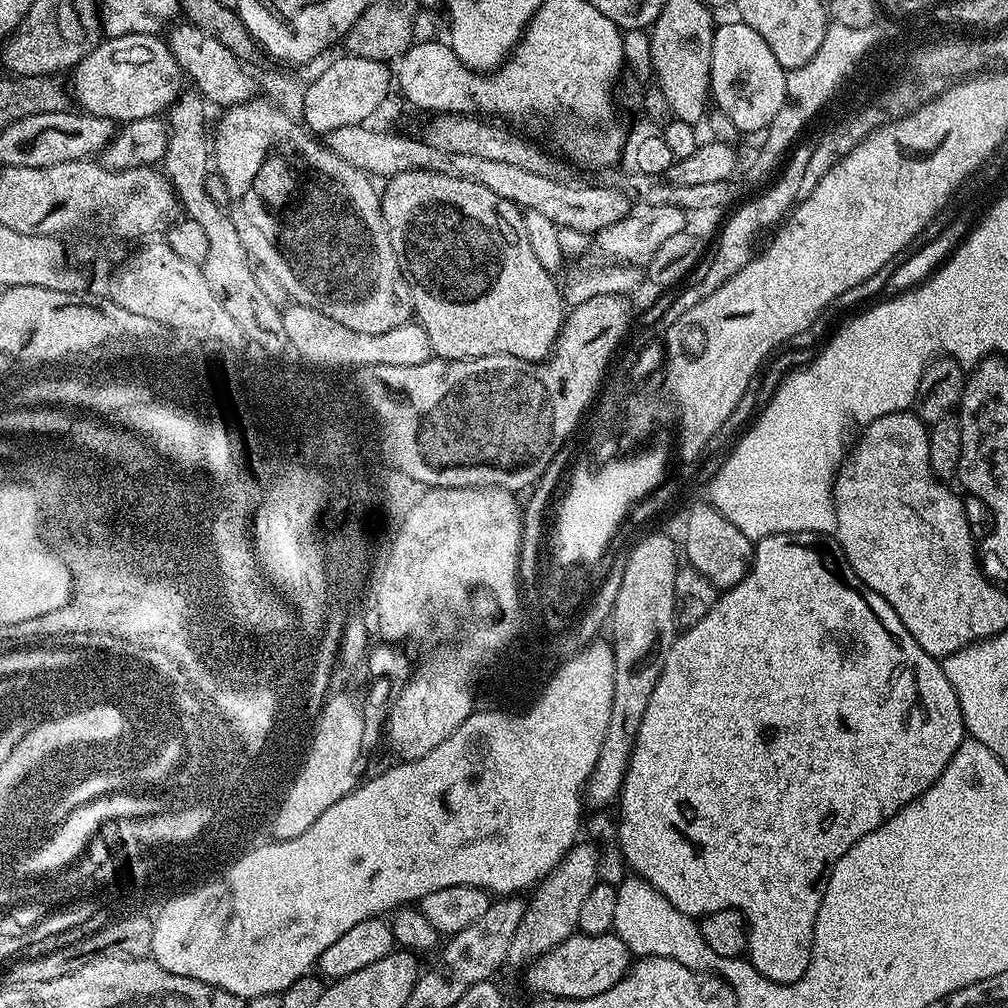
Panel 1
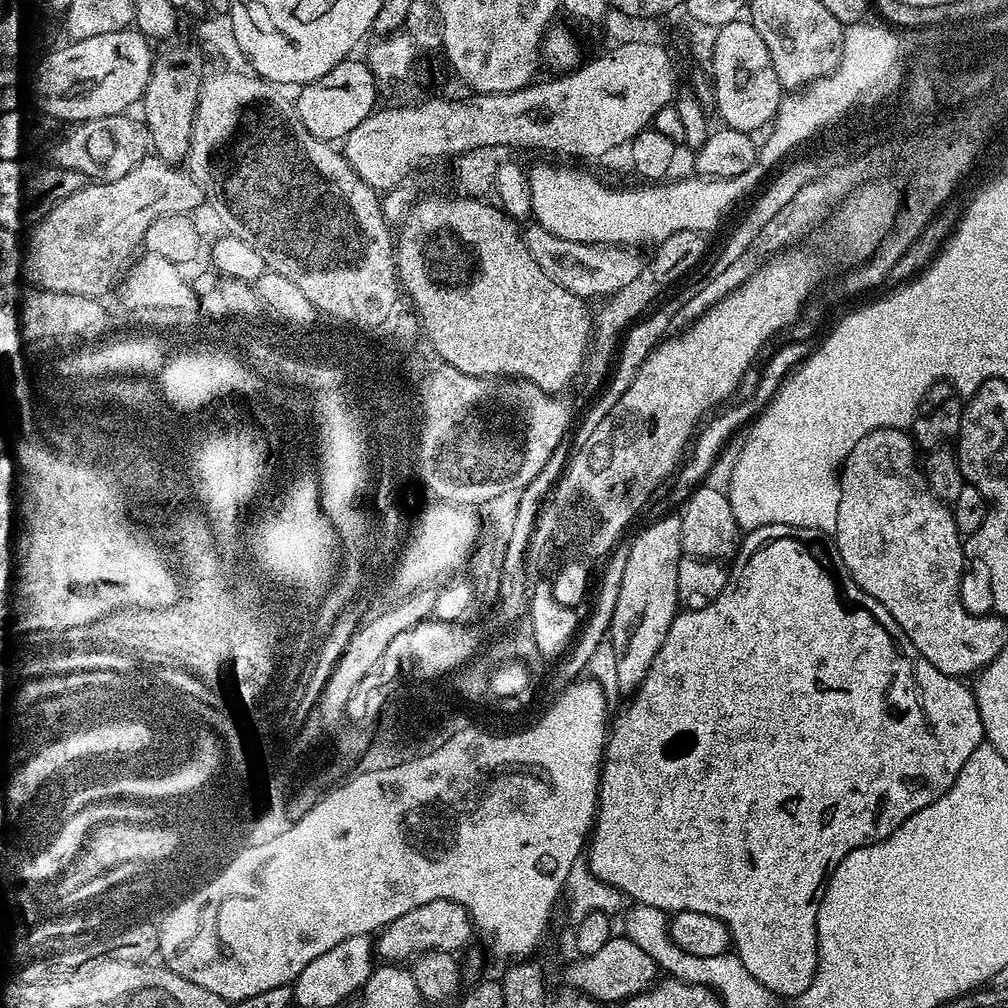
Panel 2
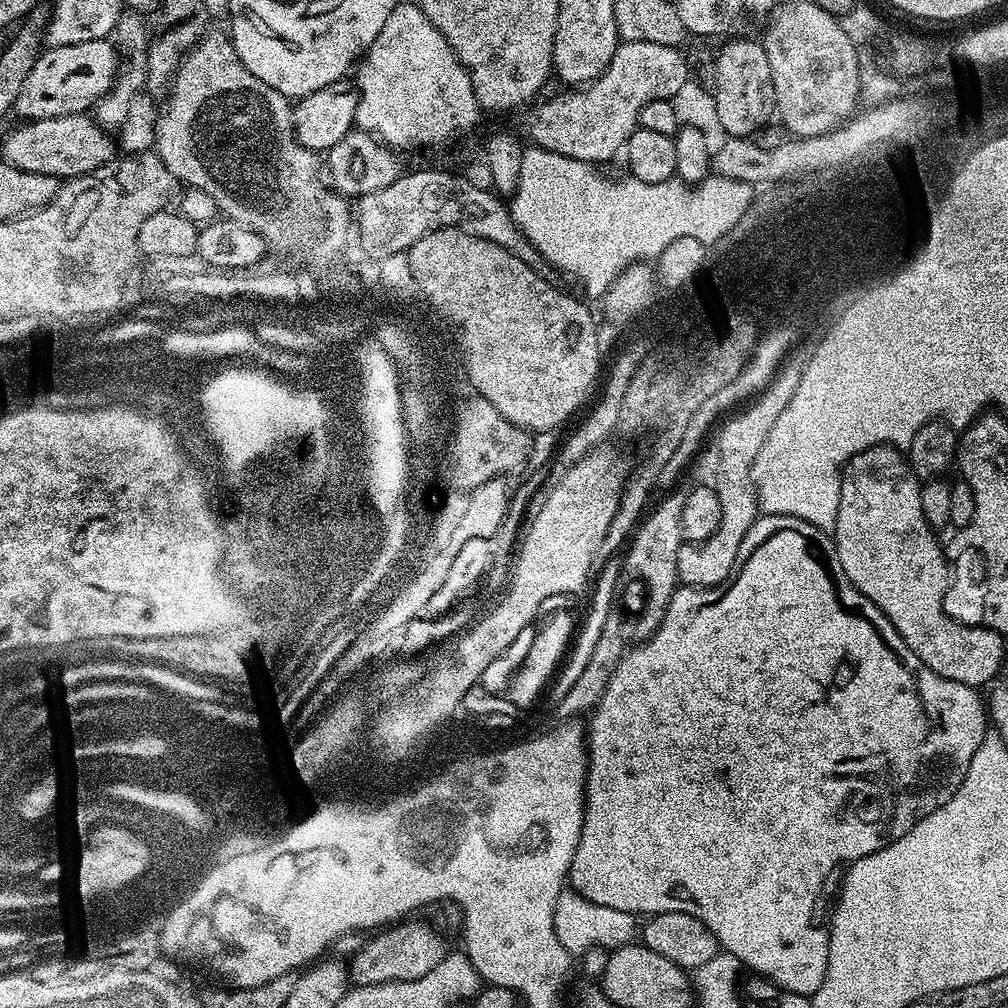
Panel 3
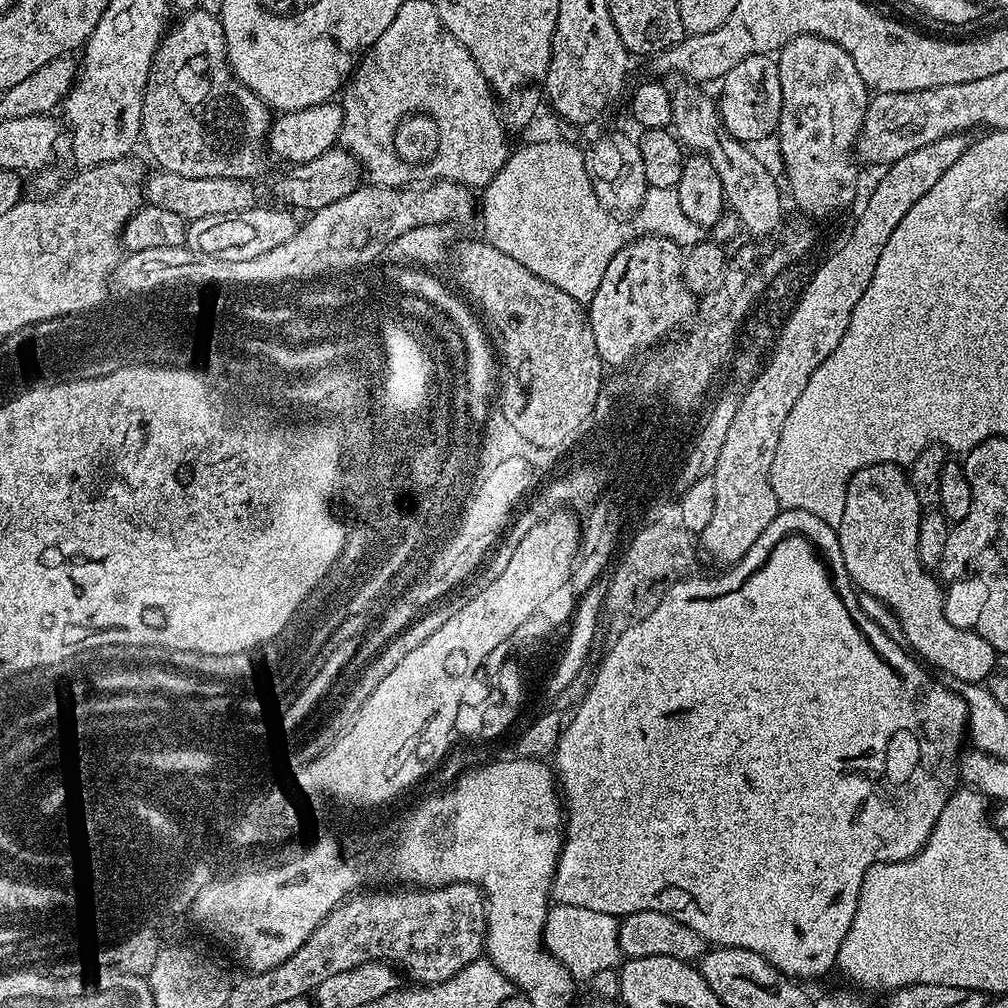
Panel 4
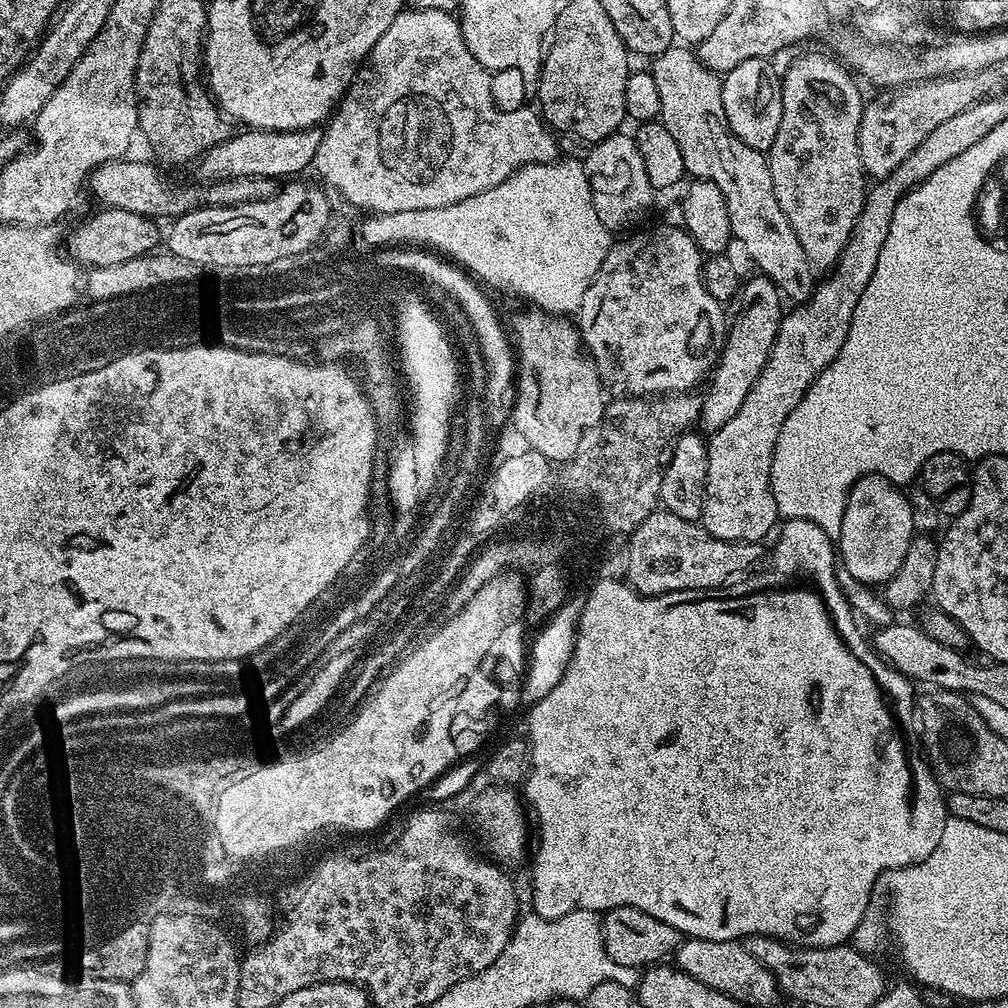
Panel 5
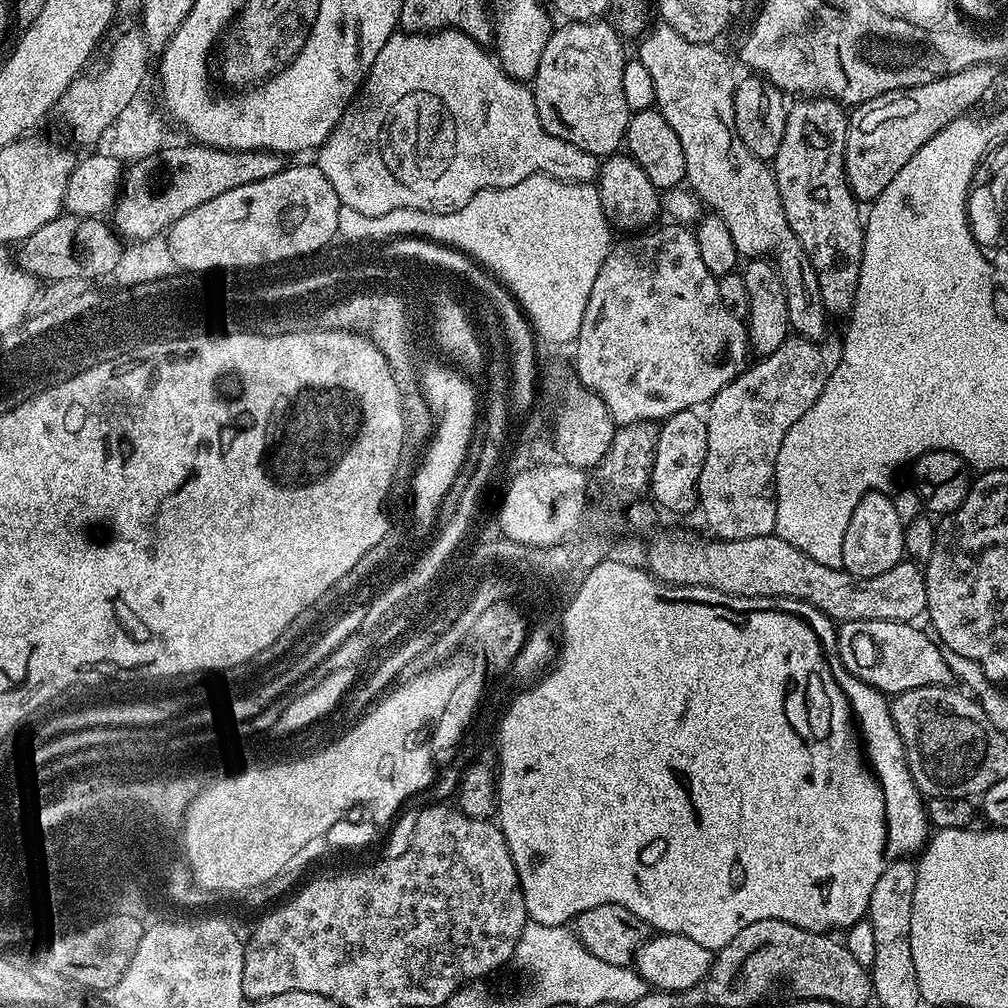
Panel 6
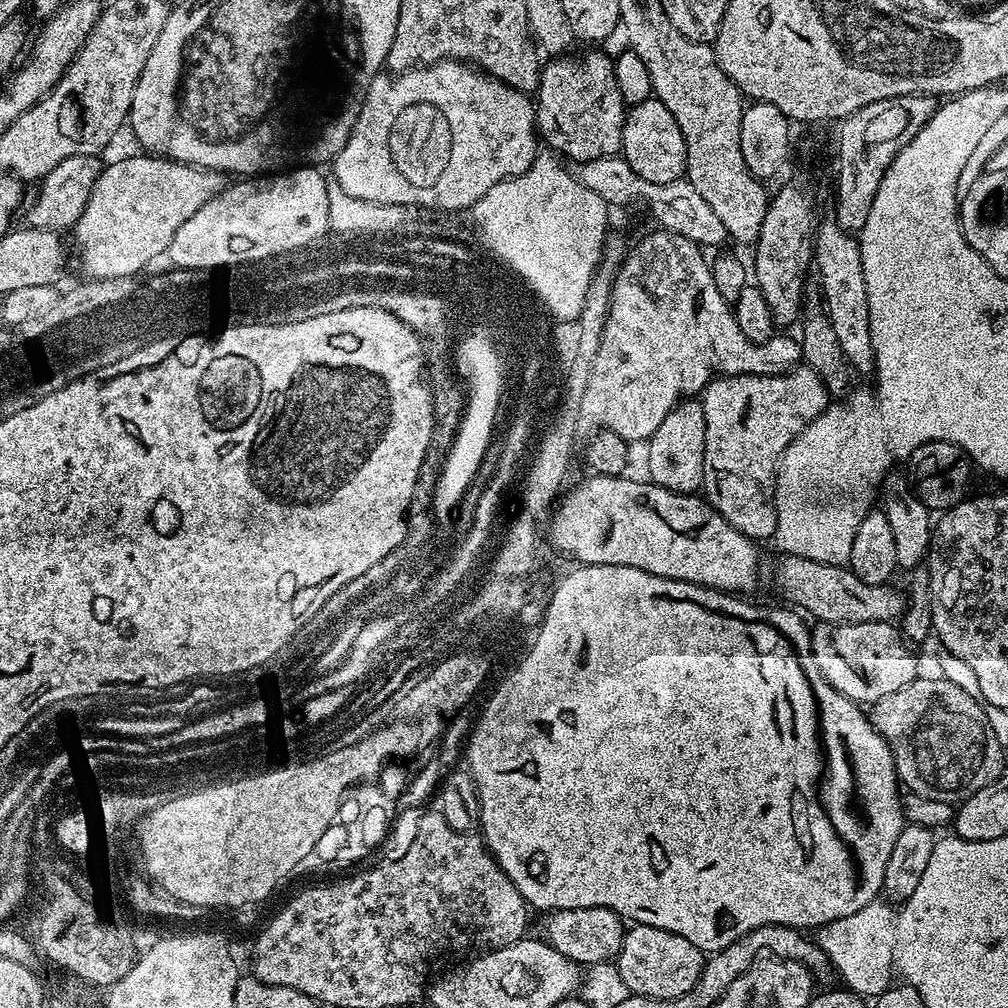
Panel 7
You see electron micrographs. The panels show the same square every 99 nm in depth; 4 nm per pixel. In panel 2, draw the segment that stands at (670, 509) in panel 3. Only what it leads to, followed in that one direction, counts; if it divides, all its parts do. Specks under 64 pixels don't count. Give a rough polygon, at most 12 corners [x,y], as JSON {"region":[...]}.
{"region":[[679,515],[633,535],[610,629],[635,693],[681,607]]}

